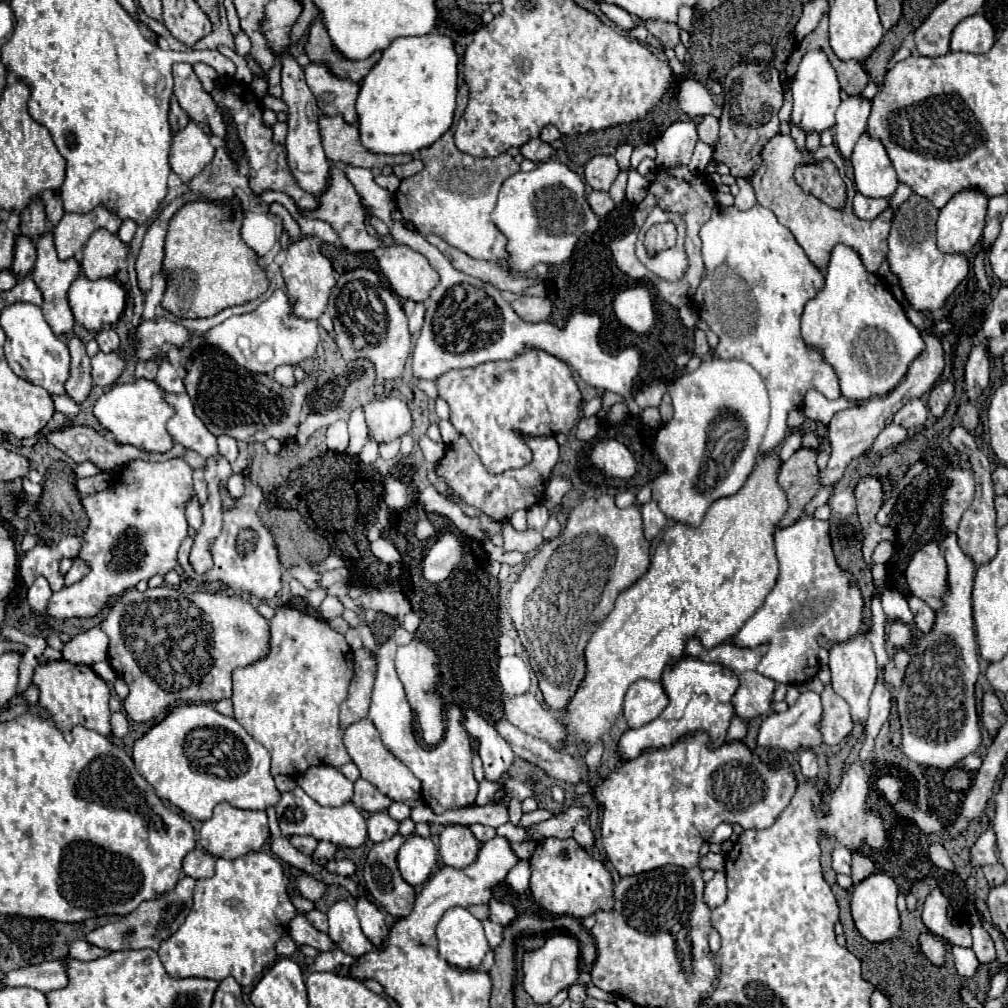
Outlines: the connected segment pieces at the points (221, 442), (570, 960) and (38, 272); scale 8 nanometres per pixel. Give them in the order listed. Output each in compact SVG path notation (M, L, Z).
M226 434L218 436L218 450L220 450L220 454L222 454L222 456L226 456L230 462L234 462L234 460L236 460L236 456L238 456L236 440L234 440L232 436L226 436Z
M562 932L548 936L542 948L524 950L524 956L522 956L522 972L524 972L522 986L524 986L524 990L538 1004L550 1002L558 994L558 990L572 986L578 980L578 976L580 976L578 974L578 958L580 958L578 940L574 936L562 934Z
M48 228L38 240L36 240L36 250L38 250L38 260L34 264L34 282L36 286L42 290L44 294L44 302L42 302L42 312L44 312L44 318L46 322L50 324L50 328L54 330L56 336L64 336L72 330L74 326L74 314L72 314L72 308L68 304L68 288L70 284L80 276L80 262L72 256L68 260L60 260L58 254L56 254L56 248L54 248L54 236L52 236L52 230Z

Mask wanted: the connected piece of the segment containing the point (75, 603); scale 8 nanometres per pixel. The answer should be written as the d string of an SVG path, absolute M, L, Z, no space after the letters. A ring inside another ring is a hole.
M134 460L130 464L122 466L122 472L118 472L112 480L112 484L102 492L82 496L82 504L86 508L86 514L90 518L90 526L84 532L84 548L80 550L80 558L84 558L90 564L90 574L84 576L80 582L62 588L52 594L46 612L52 618L64 620L64 618L90 618L96 616L108 602L110 596L118 596L128 588L134 588L140 580L150 580L154 574L166 574L176 568L178 560L178 548L180 542L188 536L188 524L184 518L184 504L194 494L192 490L192 468L182 460L166 460L166 462L144 462Z

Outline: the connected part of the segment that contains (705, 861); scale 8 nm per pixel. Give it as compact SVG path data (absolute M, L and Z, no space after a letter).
M708 852L702 860L700 860L700 868L706 870L706 868L712 868L712 870L722 870L724 868L724 858L720 854L714 854L714 852Z

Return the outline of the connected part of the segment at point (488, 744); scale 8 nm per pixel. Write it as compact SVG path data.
M466 708L464 726L470 736L478 740L478 754L484 762L484 776L488 780L498 780L514 762L514 752L510 744L506 744L498 730L470 708Z

